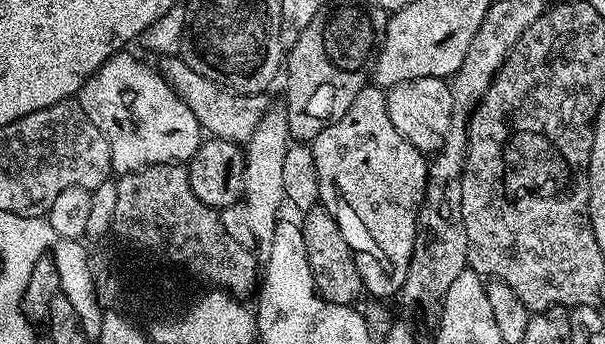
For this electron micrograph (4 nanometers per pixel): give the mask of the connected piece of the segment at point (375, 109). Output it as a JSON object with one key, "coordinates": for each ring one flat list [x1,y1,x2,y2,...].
{"coordinates":[[368,84,363,87,362,92,357,96,357,100,353,100,353,104,349,104,349,112,345,112,345,116,341,116,341,120,337,120,332,124,329,128,325,128,323,131,321,131,320,134,317,135,316,138,313,139,313,145,311,146,311,151,313,152,313,156,315,157,315,163,317,164,317,180,319,181,319,200,322,205,326,206,328,210,331,211,331,214,333,217,337,220,337,224,341,228,341,236,345,236,345,240,349,244,349,248,359,256,362,256,364,254,367,258,372,258,373,261,376,262,377,265,379,265,379,270,381,273,384,274,384,278,370,278,368,277,365,282,365,290,366,293,369,295,372,294,372,299,375,300,387,300,383,298,387,298,390,296,398,295,399,289,402,288,402,286,405,284,405,276,409,272,409,264,411,263,411,257,413,256,413,244,415,243,415,233,417,232,417,220,419,219,419,206,423,202,423,189,427,187,427,168,429,165,428,159,425,157,424,151,421,151,417,149,416,146,413,144,409,144,409,140,405,140,405,136,401,136,401,132,397,132,397,128,393,128,393,124,389,120,389,112,387,111,387,95,384,93,380,87,374,85,374,84]]}

